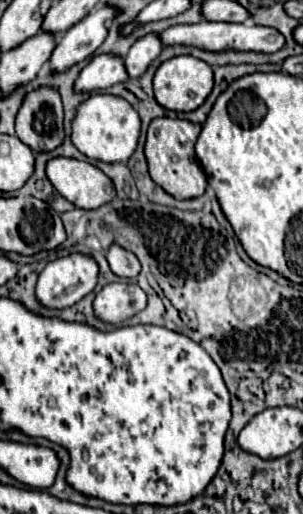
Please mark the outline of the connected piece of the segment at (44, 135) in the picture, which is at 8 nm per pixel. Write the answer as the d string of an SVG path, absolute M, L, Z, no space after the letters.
M34 88L26 94L16 114L16 136L36 152L54 150L64 140L62 118L58 88Z

